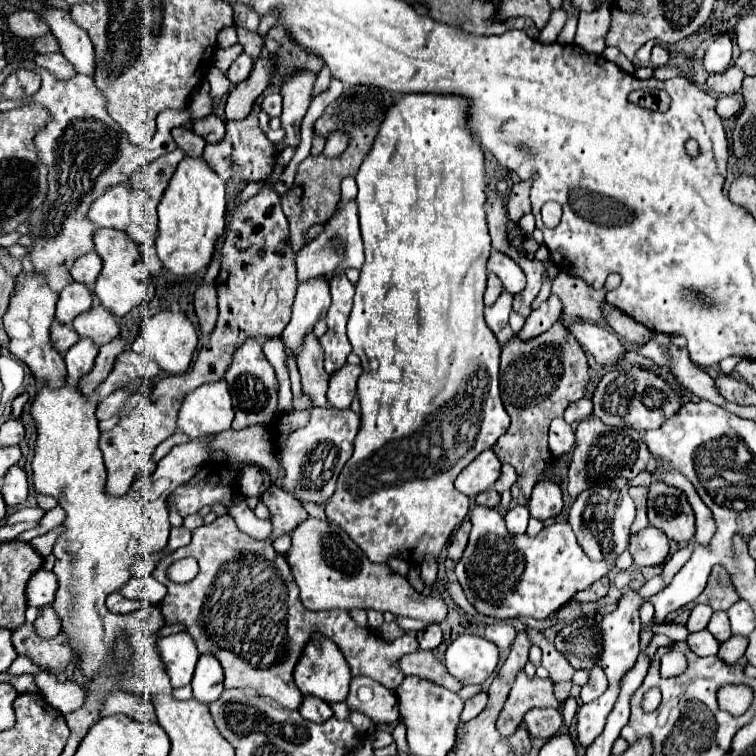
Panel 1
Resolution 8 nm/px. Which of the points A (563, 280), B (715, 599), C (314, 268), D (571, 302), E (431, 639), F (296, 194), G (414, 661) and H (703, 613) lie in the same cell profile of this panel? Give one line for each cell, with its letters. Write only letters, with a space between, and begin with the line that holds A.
A D
B
C
E
F
G
H

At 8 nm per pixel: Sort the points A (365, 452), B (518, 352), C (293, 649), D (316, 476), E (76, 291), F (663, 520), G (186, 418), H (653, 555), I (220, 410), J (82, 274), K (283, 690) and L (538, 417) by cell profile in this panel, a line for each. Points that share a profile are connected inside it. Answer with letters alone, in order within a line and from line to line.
A
B L
C K
D
E
F
G I
H
J

